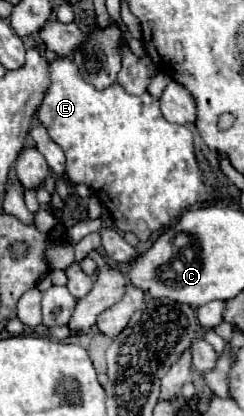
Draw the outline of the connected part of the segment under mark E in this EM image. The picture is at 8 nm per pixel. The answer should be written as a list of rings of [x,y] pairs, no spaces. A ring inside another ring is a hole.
[[[57,58],[49,66],[51,88],[37,112],[49,138],[65,152],[67,178],[73,184],[87,184],[93,188],[101,204],[107,206],[113,224],[121,232],[133,232],[141,242],[149,240],[153,232],[173,224],[189,206],[209,198],[209,186],[203,182],[199,162],[193,150],[193,134],[187,126],[171,124],[159,110],[159,100],[151,94],[133,96],[119,84],[105,90],[95,90],[83,82],[71,58]]]

